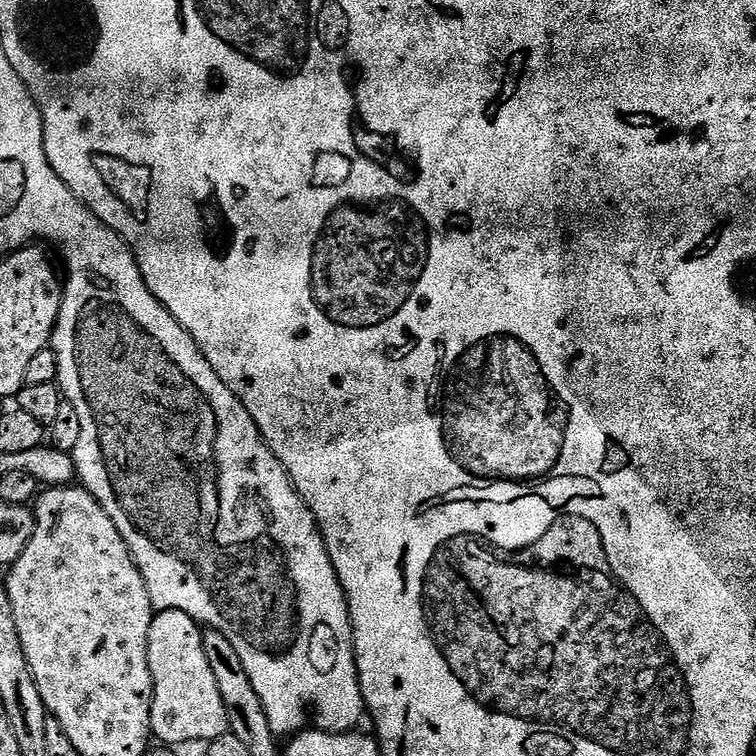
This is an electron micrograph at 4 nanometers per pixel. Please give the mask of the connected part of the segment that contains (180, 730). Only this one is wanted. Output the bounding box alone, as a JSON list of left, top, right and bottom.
[148,608,228,746]

